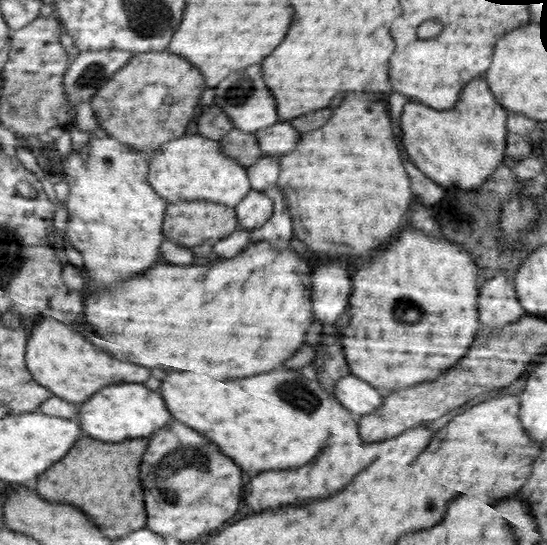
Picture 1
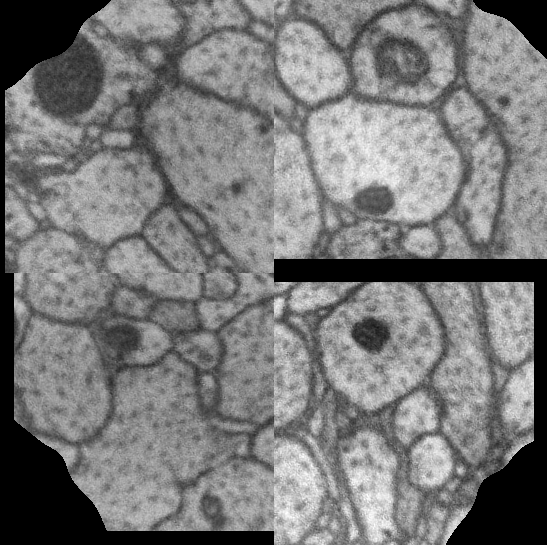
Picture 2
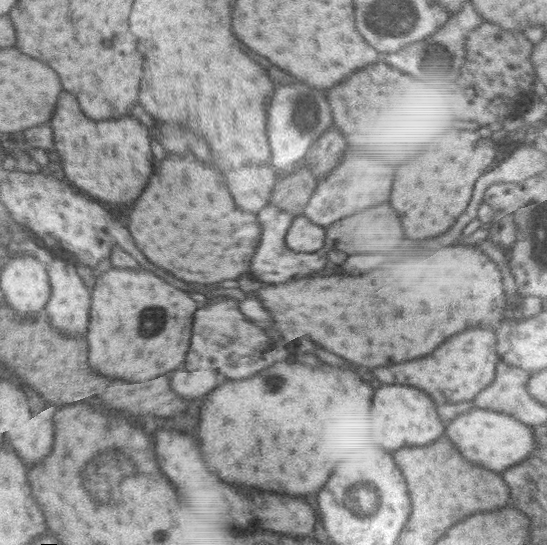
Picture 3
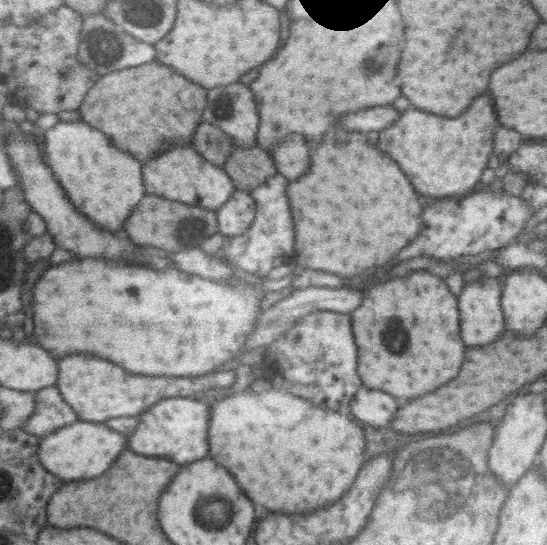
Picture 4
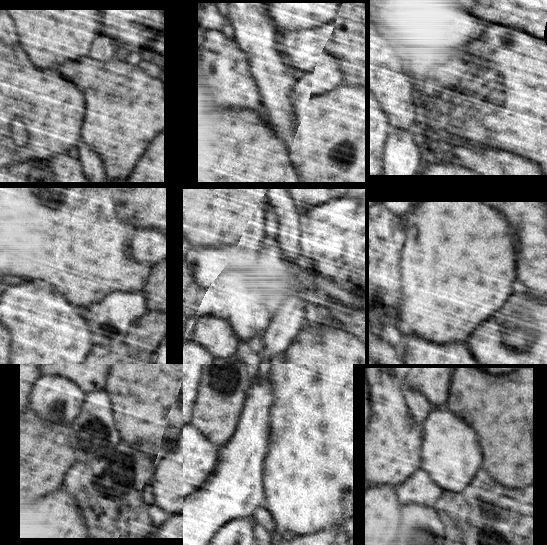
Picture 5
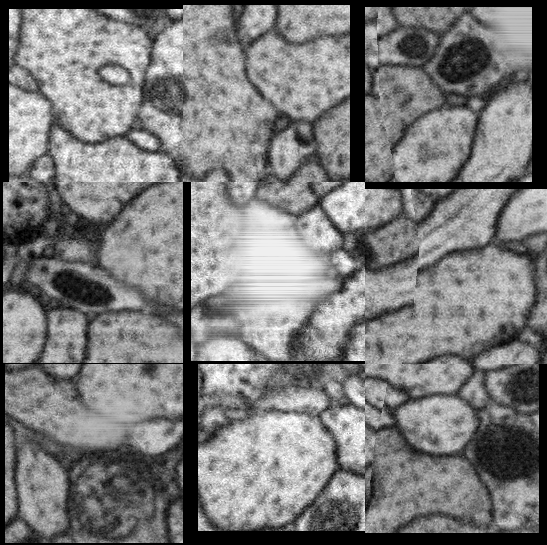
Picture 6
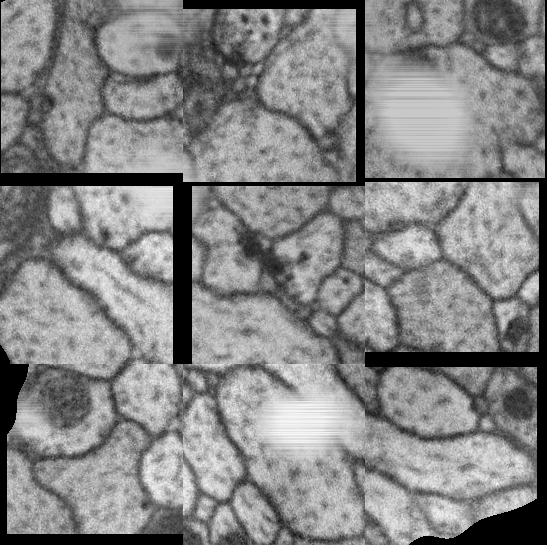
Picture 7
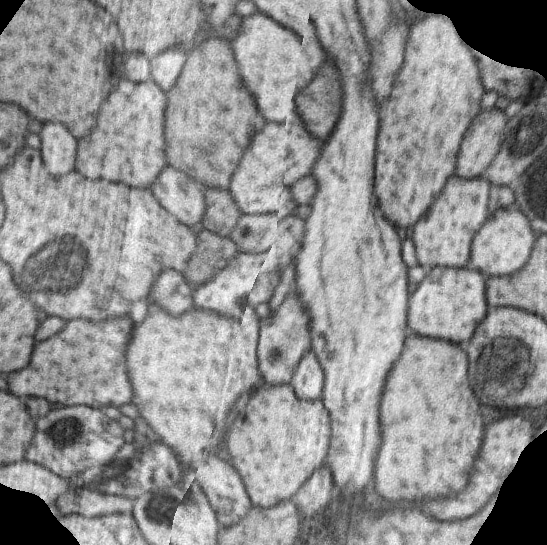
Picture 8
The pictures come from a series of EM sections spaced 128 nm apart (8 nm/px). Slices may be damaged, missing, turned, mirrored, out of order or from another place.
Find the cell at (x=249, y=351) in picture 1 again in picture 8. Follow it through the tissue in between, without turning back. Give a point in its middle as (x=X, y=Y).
(x=422, y=125)

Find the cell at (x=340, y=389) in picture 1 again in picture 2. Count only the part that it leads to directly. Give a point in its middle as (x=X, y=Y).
(x=420, y=241)

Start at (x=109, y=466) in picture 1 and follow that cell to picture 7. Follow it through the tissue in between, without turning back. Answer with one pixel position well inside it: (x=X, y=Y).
(x=101, y=486)

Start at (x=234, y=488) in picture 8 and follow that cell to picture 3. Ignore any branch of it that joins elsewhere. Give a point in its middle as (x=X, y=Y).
(x=70, y=306)

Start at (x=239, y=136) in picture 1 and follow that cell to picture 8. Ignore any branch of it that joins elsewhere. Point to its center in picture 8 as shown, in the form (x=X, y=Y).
(x=215, y=251)

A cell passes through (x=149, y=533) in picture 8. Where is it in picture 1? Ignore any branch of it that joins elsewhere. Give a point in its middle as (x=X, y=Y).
(x=541, y=282)

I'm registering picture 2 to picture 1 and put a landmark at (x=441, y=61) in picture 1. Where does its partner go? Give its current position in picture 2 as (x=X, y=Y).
(x=243, y=503)

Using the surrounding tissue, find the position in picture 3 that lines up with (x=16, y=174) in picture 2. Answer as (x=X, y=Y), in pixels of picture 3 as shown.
(x=512, y=140)

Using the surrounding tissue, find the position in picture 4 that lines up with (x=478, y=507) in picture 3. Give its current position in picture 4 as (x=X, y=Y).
(x=81, y=516)

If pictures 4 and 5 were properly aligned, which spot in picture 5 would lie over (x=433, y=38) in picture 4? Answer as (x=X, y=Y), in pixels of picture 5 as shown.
(x=8, y=134)

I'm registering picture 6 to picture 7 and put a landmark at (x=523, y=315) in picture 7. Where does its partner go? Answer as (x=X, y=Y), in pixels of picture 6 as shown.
(x=393, y=41)

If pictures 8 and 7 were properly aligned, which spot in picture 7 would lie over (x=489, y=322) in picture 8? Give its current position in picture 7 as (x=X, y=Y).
(x=104, y=408)

